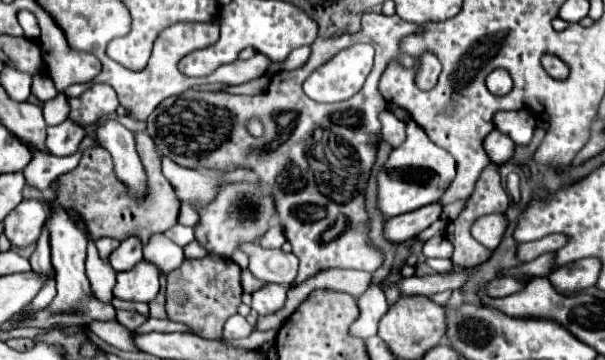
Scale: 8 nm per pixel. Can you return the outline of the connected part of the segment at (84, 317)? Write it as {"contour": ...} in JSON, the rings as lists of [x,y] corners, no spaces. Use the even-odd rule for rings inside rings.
{"contour":[[[40,196],[40,200],[48,206],[48,220],[46,220],[46,228],[50,234],[50,248],[52,248],[52,264],[54,264],[54,272],[56,272],[56,288],[58,294],[52,300],[52,304],[42,310],[42,314],[34,314],[34,318],[30,318],[30,322],[26,322],[26,326],[70,326],[70,324],[80,324],[80,326],[88,326],[92,320],[112,320],[114,318],[114,308],[110,304],[102,304],[98,302],[92,292],[90,292],[90,284],[88,278],[84,274],[84,260],[86,260],[86,246],[88,240],[84,236],[84,232],[76,226],[76,222],[70,218],[70,214],[54,204],[48,204],[44,196]]]}

